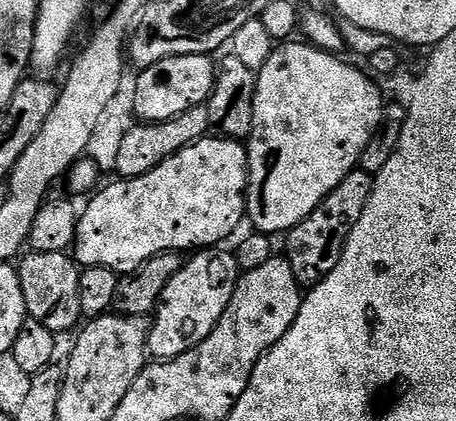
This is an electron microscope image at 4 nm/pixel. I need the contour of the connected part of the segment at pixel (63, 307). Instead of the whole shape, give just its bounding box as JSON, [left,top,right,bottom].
[17,251,82,336]

